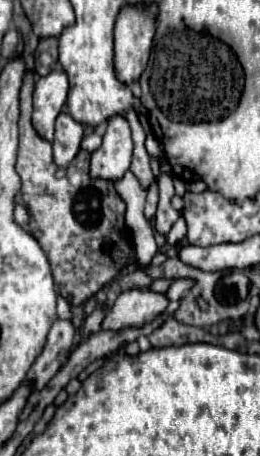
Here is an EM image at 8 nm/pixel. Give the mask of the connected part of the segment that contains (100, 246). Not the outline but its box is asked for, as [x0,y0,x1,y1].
[16,73,138,307]

